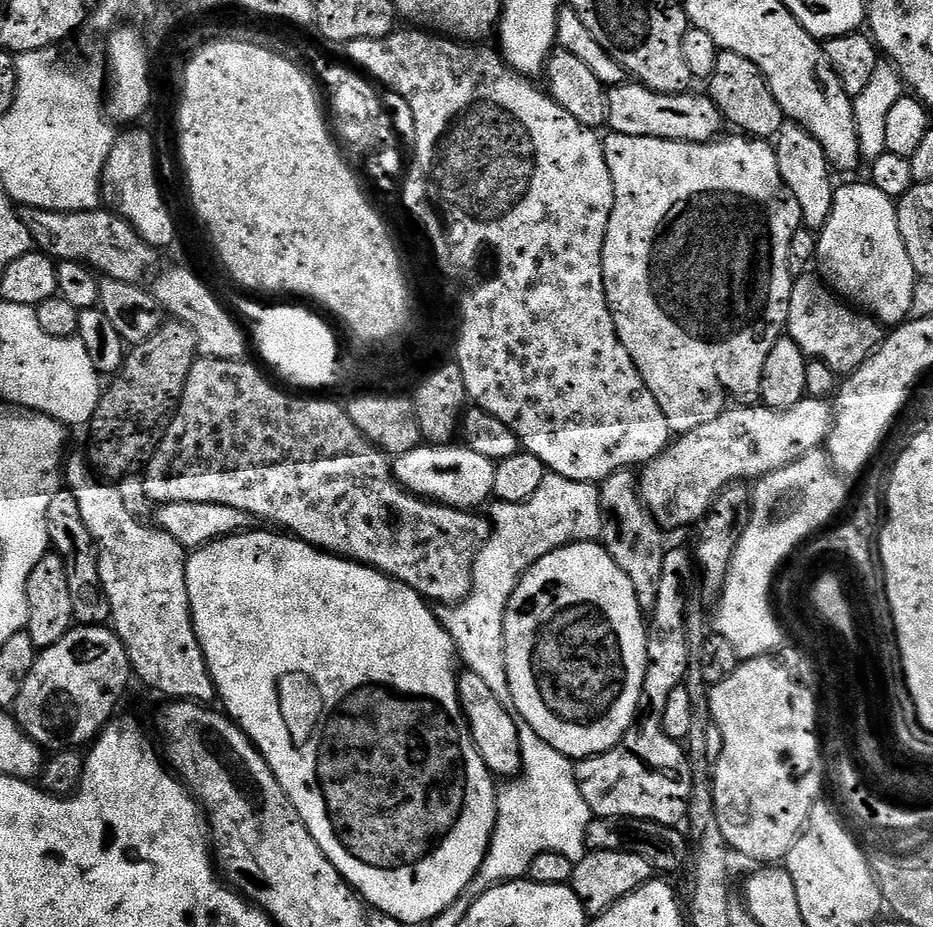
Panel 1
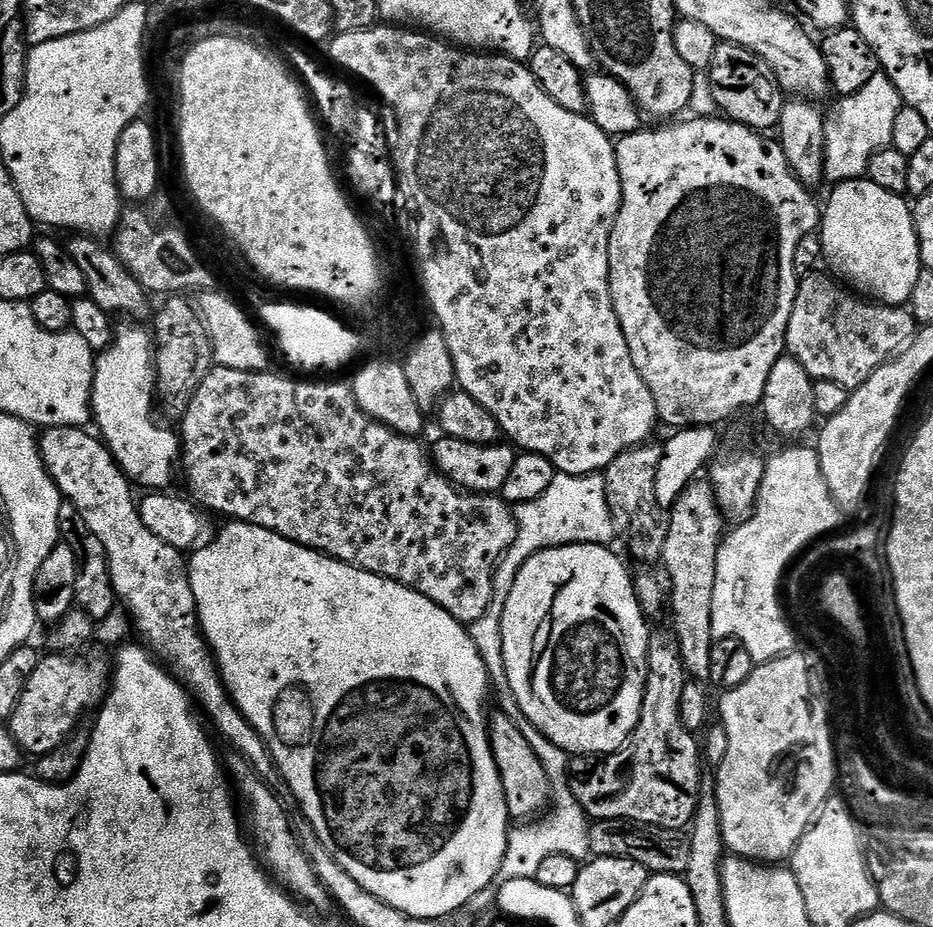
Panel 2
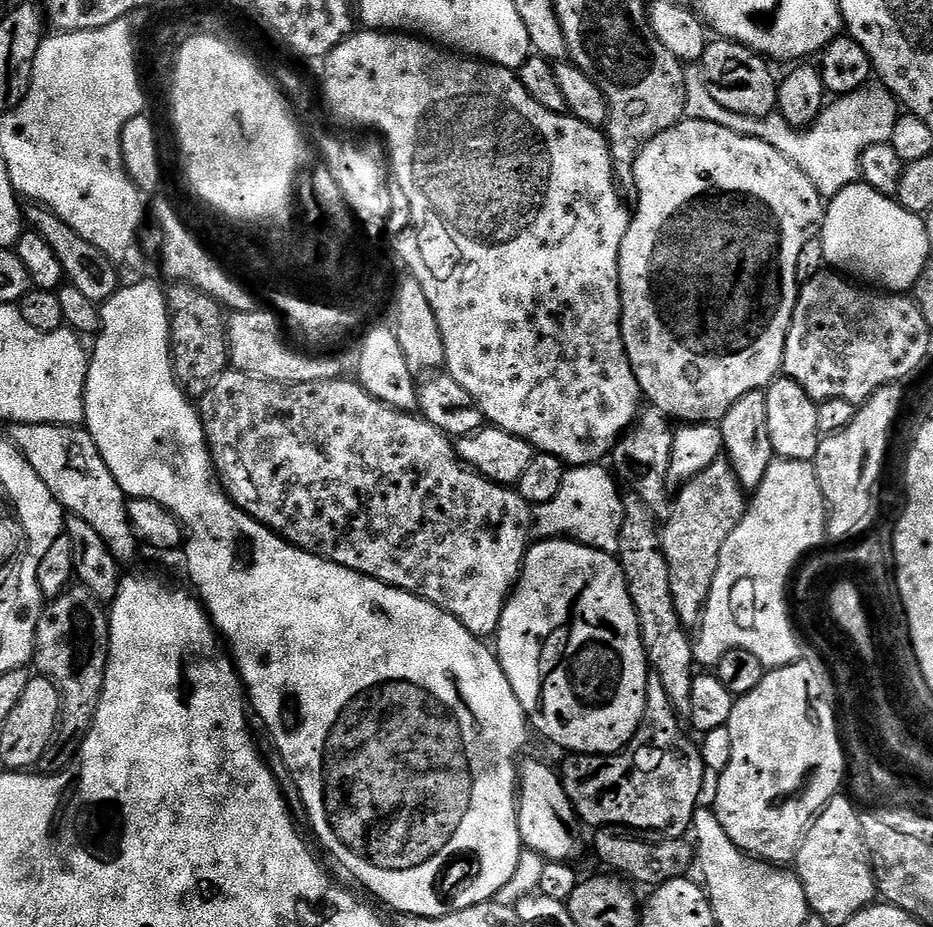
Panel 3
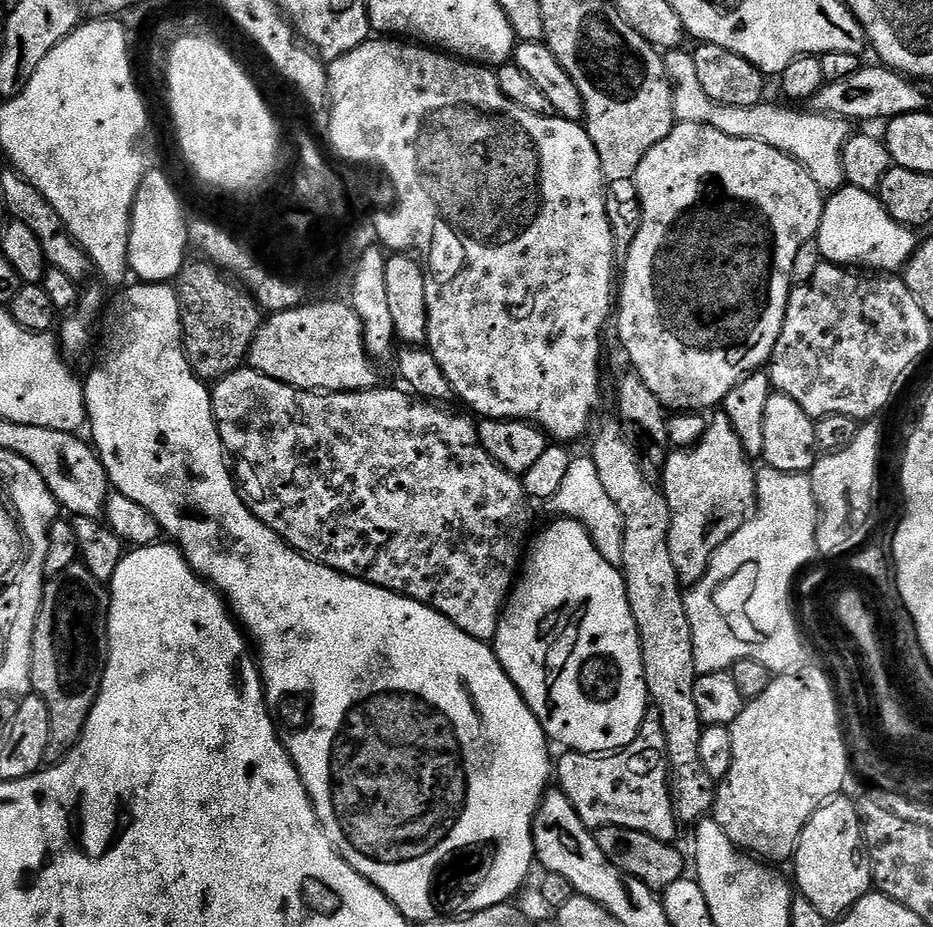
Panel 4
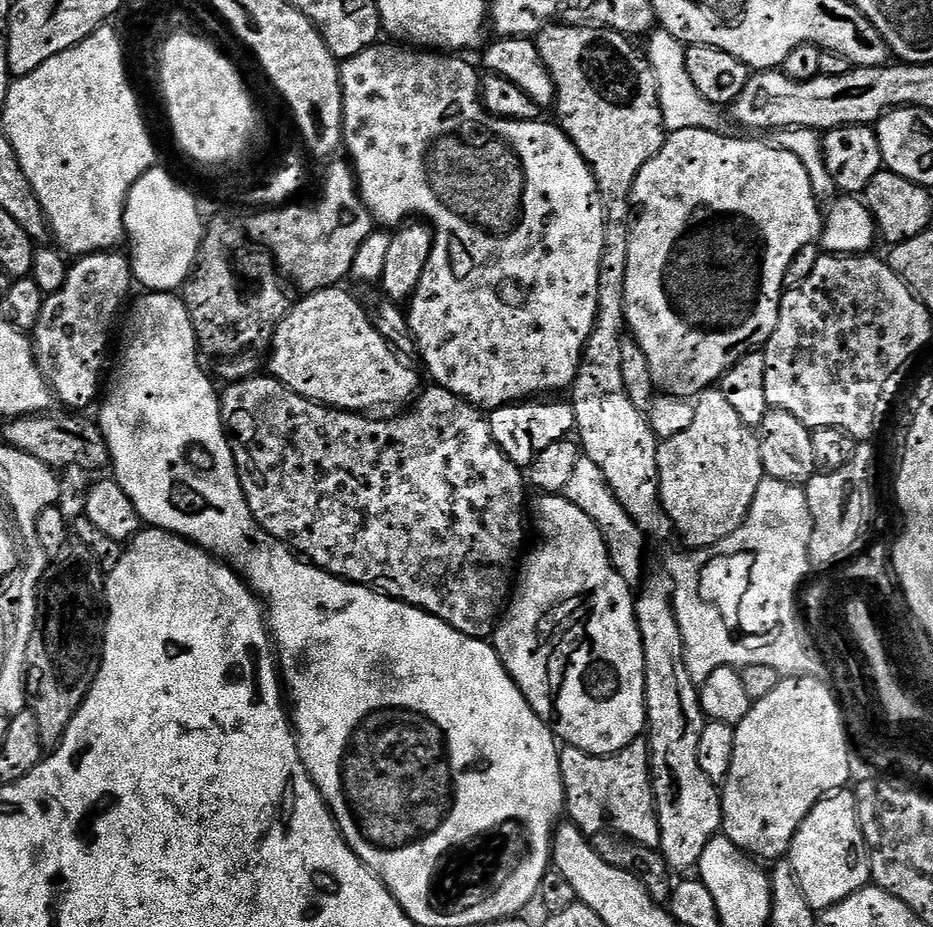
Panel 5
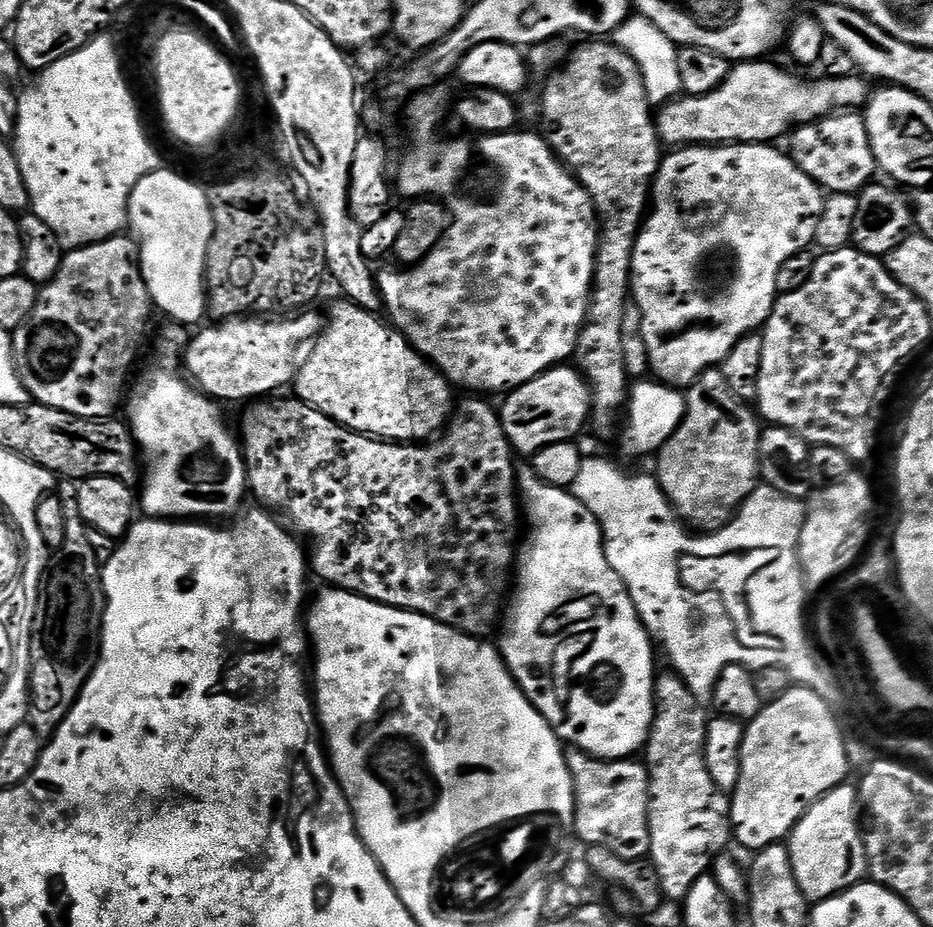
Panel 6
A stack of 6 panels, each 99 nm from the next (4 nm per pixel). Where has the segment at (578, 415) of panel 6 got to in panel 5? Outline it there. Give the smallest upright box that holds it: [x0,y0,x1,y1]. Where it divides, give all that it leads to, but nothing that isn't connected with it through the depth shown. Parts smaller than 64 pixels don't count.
[488,398,576,470]

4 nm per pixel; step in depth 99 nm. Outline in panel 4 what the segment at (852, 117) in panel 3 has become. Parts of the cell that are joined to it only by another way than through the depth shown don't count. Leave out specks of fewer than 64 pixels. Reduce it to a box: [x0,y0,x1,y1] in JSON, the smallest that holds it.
[664,50,854,194]

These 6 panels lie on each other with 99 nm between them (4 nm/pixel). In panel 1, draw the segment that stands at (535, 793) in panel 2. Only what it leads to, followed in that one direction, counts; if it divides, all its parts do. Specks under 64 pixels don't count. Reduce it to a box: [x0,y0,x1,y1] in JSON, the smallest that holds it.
[456,670,522,778]

